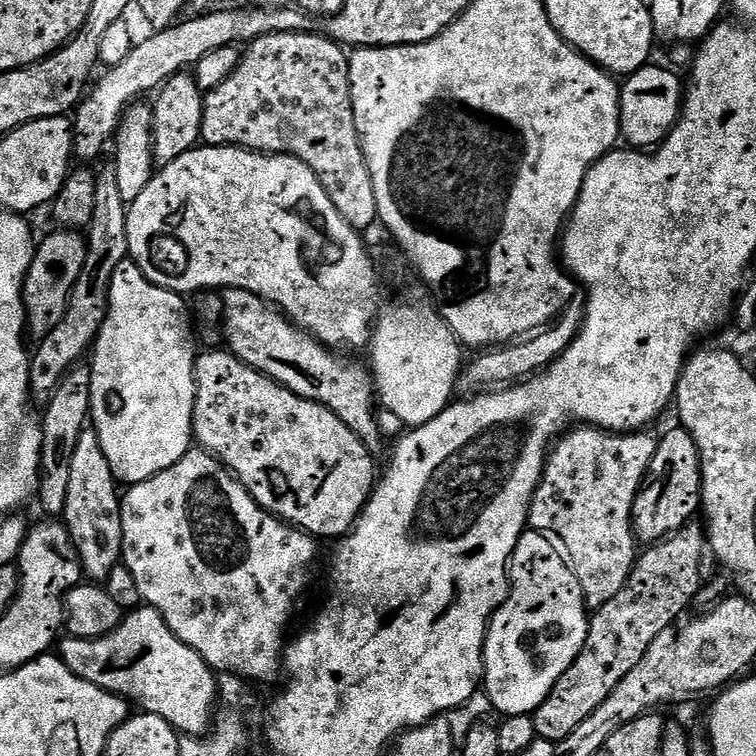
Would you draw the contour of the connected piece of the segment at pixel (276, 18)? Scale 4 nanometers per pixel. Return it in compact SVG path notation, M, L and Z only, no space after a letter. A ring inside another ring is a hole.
M299 6L291 8L220 8L217 12L205 11L203 14L189 15L189 20L181 19L160 31L142 45L134 45L130 54L118 62L118 66L107 69L100 81L87 89L86 95L74 109L72 124L72 151L80 162L92 162L104 152L104 143L115 137L120 126L120 118L128 105L135 103L143 92L151 93L159 89L171 76L181 75L191 69L210 50L247 46L253 40L266 34L278 32L312 32L313 17L303 12ZM96 84L96 85L95 85ZM152 88L152 89L151 89ZM80 159L80 160L78 160Z

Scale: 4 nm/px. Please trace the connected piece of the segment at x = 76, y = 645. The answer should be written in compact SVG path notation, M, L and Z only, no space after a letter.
M147 606L131 609L113 632L98 638L69 635L59 641L58 655L70 671L78 674L78 678L94 682L94 686L113 692L115 696L123 696L135 707L137 704L137 709L152 712L158 718L170 722L170 726L175 728L177 733L202 736L213 727L214 709L218 704L217 673L202 656L190 646L186 646L186 642L182 642L169 630L168 623L164 621L162 614L158 614L158 610Z

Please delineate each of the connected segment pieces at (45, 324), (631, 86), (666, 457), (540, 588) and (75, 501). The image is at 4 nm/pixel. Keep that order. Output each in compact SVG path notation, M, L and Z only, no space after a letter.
M55 230L56 232L52 232L48 237L45 238L44 241L37 243L35 245L33 254L32 254L32 264L28 267L28 276L24 280L23 293L24 293L24 315L26 317L26 332L30 337L33 336L33 341L39 342L47 338L50 334L50 330L54 330L54 326L58 326L58 322L62 322L62 314L66 310L66 306L68 305L68 299L70 298L70 294L74 290L74 286L78 282L78 274L82 272L82 266L86 260L86 250L88 249L88 245L86 243L85 237L81 235L79 231L76 230Z
M652 67L640 68L620 84L620 135L625 145L636 150L655 149L680 119L682 80L671 67Z
M673 426L656 442L656 453L648 467L648 473L640 483L638 494L632 507L632 533L641 545L651 546L668 536L674 536L680 529L693 523L692 516L701 511L700 455L694 438L685 428Z
M525 530L512 555L508 597L492 615L488 623L488 636L484 640L484 678L482 691L490 698L493 709L501 717L531 716L554 690L558 678L570 670L574 658L582 650L588 633L590 609L584 603L582 586L559 552L540 532Z
M86 426L82 430L80 437L78 438L78 444L74 446L74 456L70 458L70 492L66 494L66 506L64 507L64 515L62 517L62 523L68 527L68 533L70 538L74 542L74 546L78 550L80 555L80 564L84 568L85 577L92 582L103 582L110 574L110 570L114 570L114 566L121 563L122 560L122 518L120 517L120 501L122 499L121 493L118 491L118 481L116 475L110 470L110 462L106 462L106 454L102 450L100 445L100 439L96 433L95 427Z

